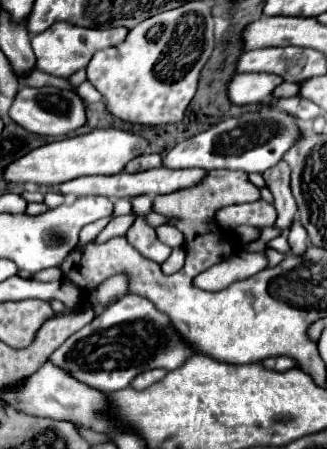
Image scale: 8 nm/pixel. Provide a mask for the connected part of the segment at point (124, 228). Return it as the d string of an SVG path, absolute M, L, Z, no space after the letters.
M123 215L123 217L113 219L113 221L99 233L99 237L95 239L95 243L105 243L105 241L117 237L117 235L125 235L125 233L131 229L133 223L135 223L135 215Z

